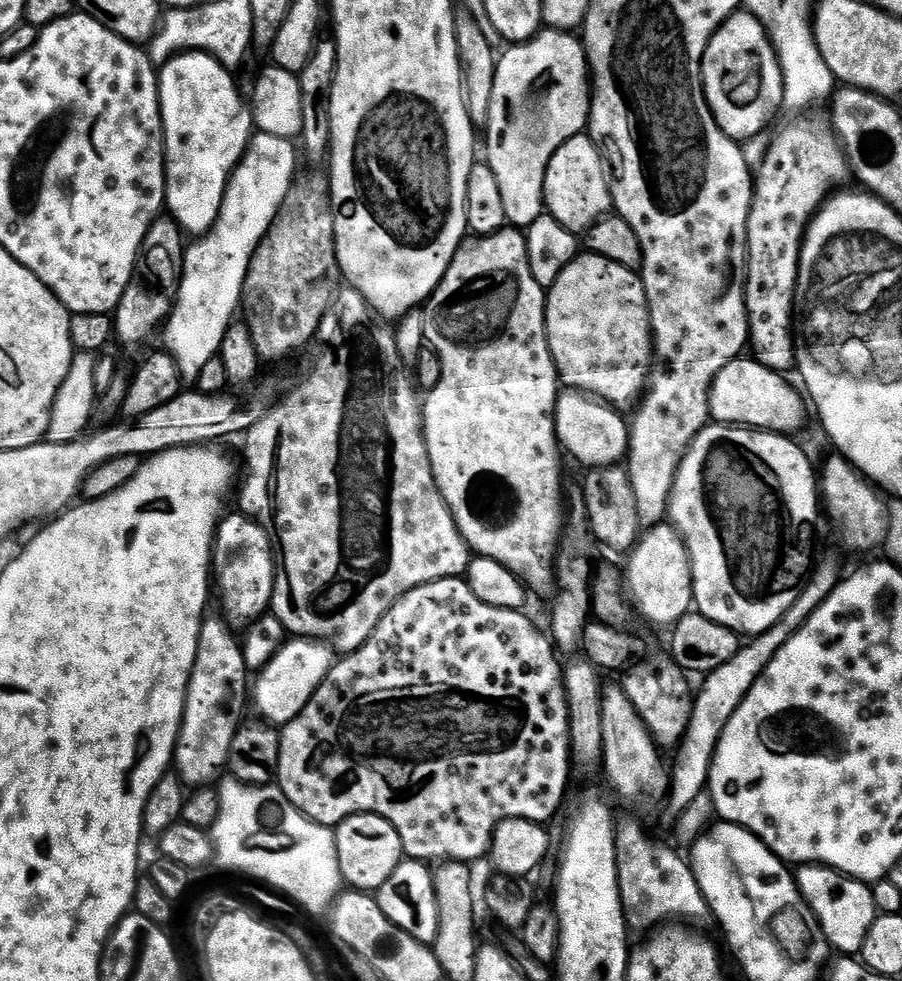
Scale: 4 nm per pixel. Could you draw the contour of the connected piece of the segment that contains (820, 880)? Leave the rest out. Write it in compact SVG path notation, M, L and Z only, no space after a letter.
M818 864L801 867L794 876L804 901L818 918L829 945L840 954L858 954L870 934L870 926L878 915L872 888L865 881L855 880L836 869Z

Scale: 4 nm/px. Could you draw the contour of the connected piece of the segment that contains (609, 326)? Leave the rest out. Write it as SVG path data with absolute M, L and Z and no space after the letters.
M590 251L578 254L568 263L566 270L562 270L562 274L558 274L554 286L547 289L544 309L546 310L546 330L548 331L550 354L554 358L556 375L559 376L561 385L565 389L585 393L589 397L595 398L617 410L625 410L624 408L628 407L631 409L645 395L650 383L650 369L654 364L654 337L650 314L648 313L648 299L646 298L644 281L633 269L618 266L618 262L610 262L610 258L602 258Z

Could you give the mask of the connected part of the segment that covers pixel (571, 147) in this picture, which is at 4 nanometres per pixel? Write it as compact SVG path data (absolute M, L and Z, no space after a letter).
M581 134L570 138L550 158L544 183L544 202L547 215L577 234L587 233L613 207L610 176L601 149L591 136Z

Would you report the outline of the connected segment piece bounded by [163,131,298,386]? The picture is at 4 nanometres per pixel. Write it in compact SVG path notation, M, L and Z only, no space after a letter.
M257 131L248 149L244 151L232 176L228 180L228 189L222 202L222 210L214 222L214 226L203 236L193 239L184 250L184 273L180 276L180 288L176 291L176 303L172 305L172 314L163 329L166 351L174 358L180 371L181 381L192 386L197 383L199 375L206 362L219 357L223 338L229 327L234 323L232 315L239 313L244 299L244 283L250 270L250 262L270 226L276 221L276 216L282 210L292 185L296 183L296 148L293 141L278 138L274 134Z

